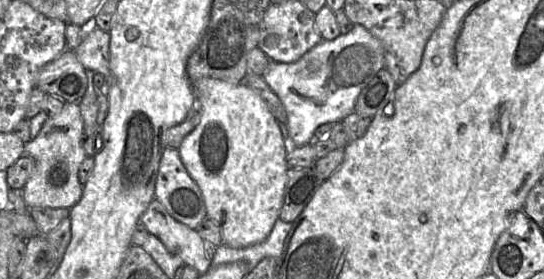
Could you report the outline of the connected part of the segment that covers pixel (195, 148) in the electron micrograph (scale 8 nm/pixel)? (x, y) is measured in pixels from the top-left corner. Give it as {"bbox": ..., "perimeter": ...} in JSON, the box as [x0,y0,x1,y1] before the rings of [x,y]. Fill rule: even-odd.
{"bbox":[178,79,288,247],"perimeter":[[[201,79],[195,85],[195,98],[201,110],[200,122],[183,139],[178,150],[184,166],[202,192],[207,218],[219,225],[222,245],[247,247],[260,243],[268,237],[279,219],[284,202],[288,164],[281,128],[266,102],[244,83]]]}

